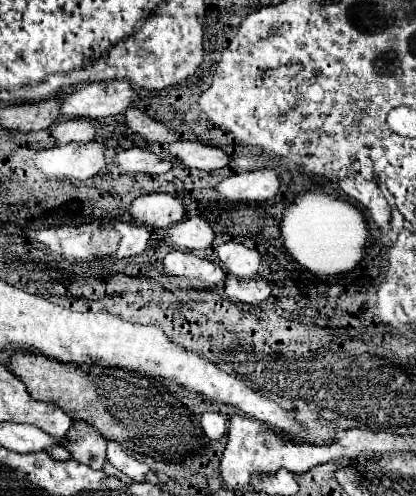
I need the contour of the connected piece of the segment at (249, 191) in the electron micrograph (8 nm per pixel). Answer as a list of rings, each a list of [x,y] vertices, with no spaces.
[[[260,169],[226,177],[216,193],[226,201],[266,201],[278,193],[280,179],[272,169]]]

